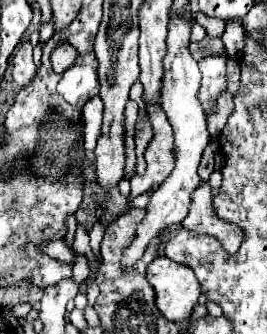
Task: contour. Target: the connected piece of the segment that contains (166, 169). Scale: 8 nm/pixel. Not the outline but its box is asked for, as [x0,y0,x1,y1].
[127,102,175,200]

